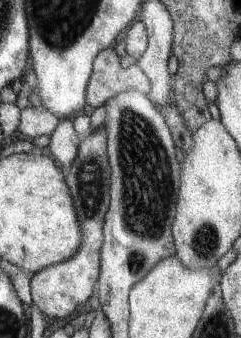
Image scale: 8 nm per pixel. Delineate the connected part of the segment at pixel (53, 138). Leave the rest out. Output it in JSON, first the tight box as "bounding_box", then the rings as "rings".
{"bounding_box":[47,117,81,166],"rings":[[[66,117],[59,119],[57,126],[51,132],[47,148],[53,160],[59,166],[65,166],[75,158],[80,140],[81,137],[75,132],[72,121]]]}

